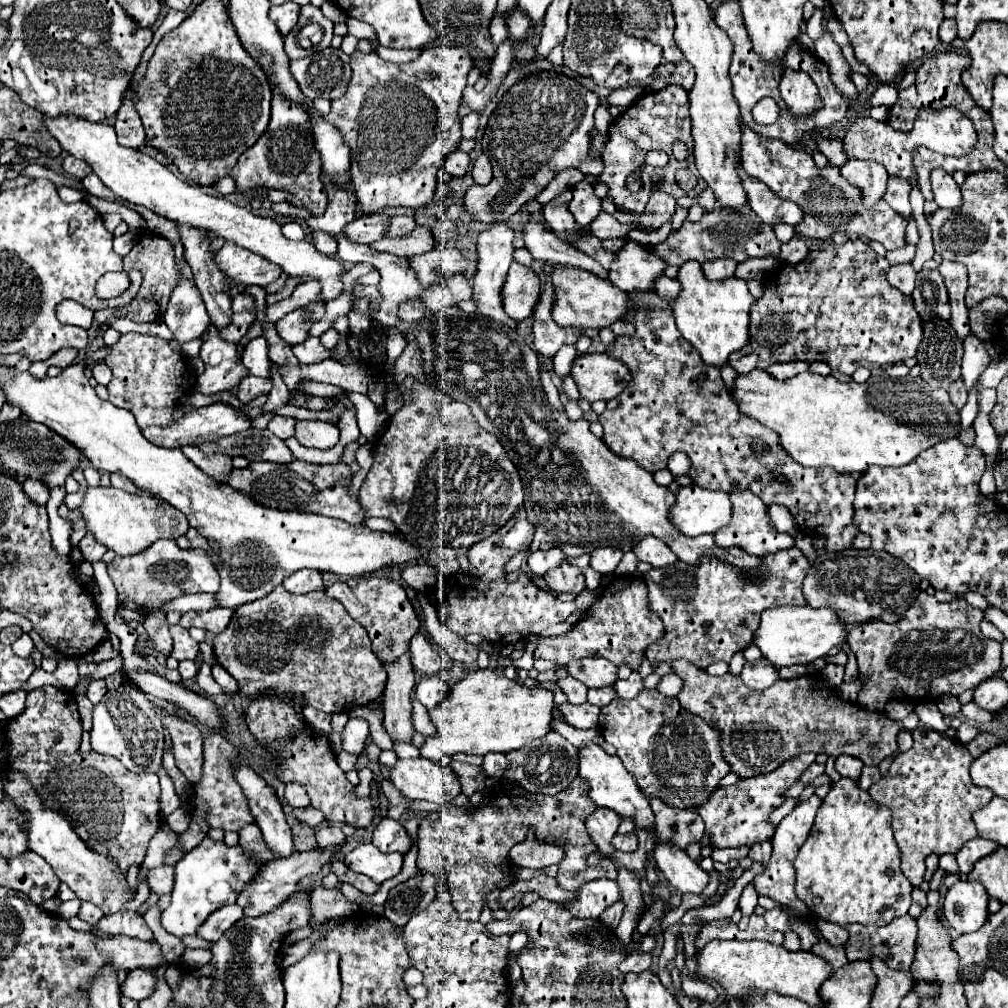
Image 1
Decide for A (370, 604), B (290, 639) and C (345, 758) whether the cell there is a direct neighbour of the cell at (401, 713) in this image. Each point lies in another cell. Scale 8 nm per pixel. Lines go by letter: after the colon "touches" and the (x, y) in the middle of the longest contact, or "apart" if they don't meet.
A: touches (397, 659)
B: touches (385, 682)
C: apart

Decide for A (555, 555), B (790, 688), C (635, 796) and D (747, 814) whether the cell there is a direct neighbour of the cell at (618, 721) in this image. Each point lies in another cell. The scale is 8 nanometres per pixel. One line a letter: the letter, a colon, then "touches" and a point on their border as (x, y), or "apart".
A: apart
B: touches (719, 736)
C: touches (632, 776)
D: touches (707, 798)

